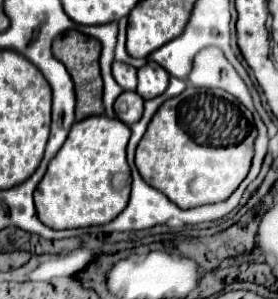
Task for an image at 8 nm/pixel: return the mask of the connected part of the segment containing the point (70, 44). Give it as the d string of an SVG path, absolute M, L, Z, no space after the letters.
M65 31L53 41L53 55L55 55L55 59L59 59L65 65L65 69L69 71L73 85L75 85L75 97L77 97L75 115L77 115L77 119L105 113L103 101L101 101L103 81L101 81L101 71L99 71L99 53L101 53L99 41L93 37L87 37L79 31Z

